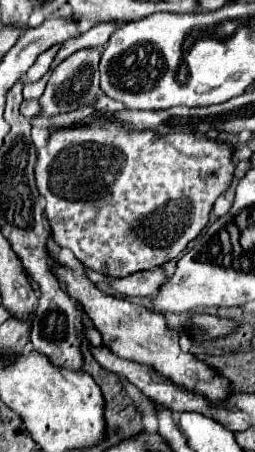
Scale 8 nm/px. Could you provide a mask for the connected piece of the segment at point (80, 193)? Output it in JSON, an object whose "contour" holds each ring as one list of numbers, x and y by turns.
{"contour":[[63,129,63,133,55,133,55,137,49,137,47,145,39,151,39,159,35,165,35,179,37,189,45,197,45,213,49,213,49,223,53,231,53,239,59,247,67,247,73,251,73,255,89,269,95,269,103,273,105,277,125,277,129,273,161,267,163,263,175,259,207,225,209,213,213,209,215,199,225,193,225,189,231,185,233,177,233,161,231,151,221,149,217,143,209,139,197,139,195,135,187,133,169,133,169,135,157,135,151,131,143,133,123,133,123,129]]}

